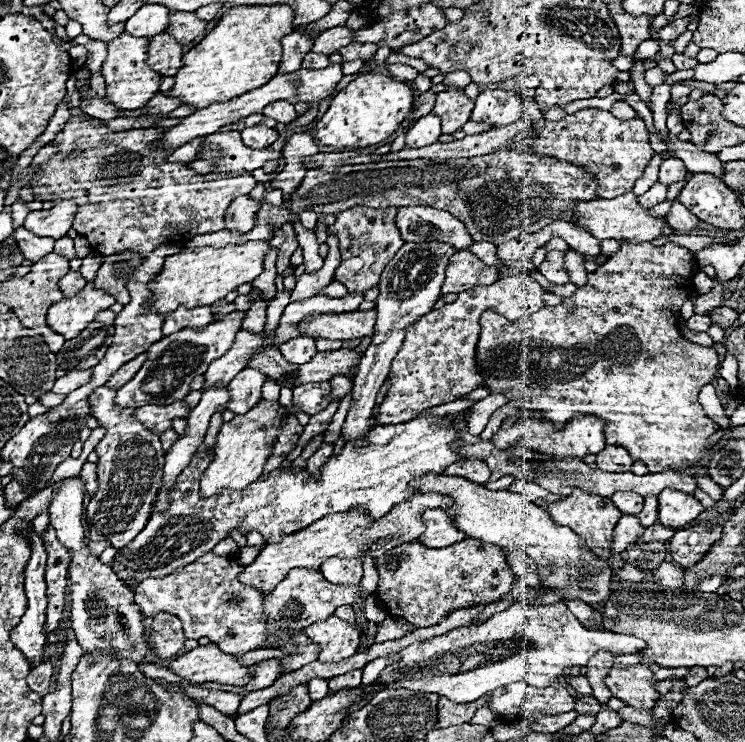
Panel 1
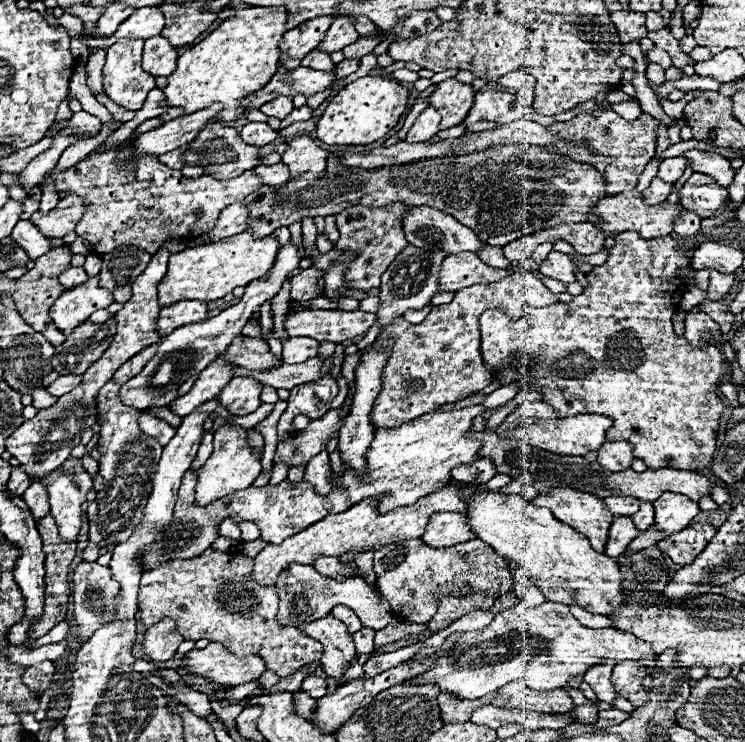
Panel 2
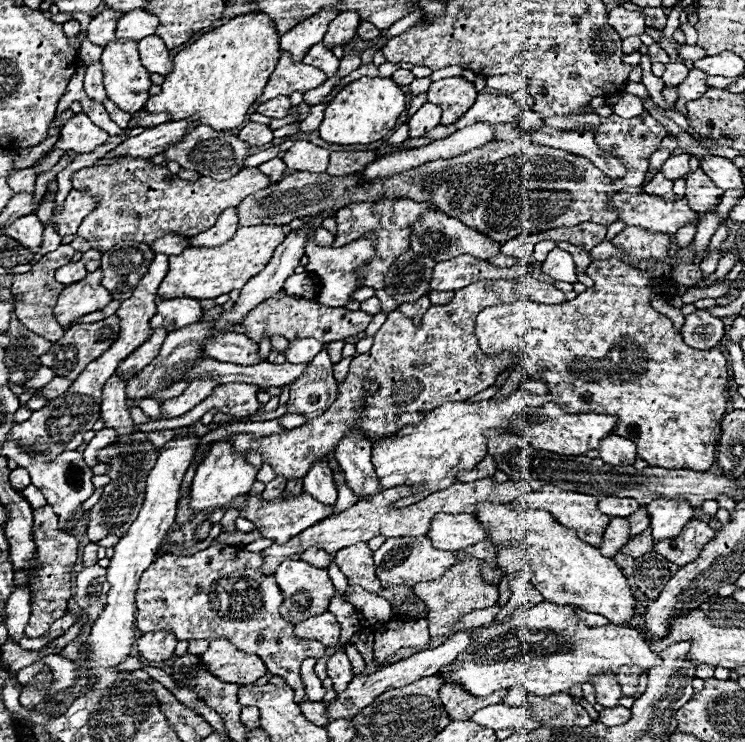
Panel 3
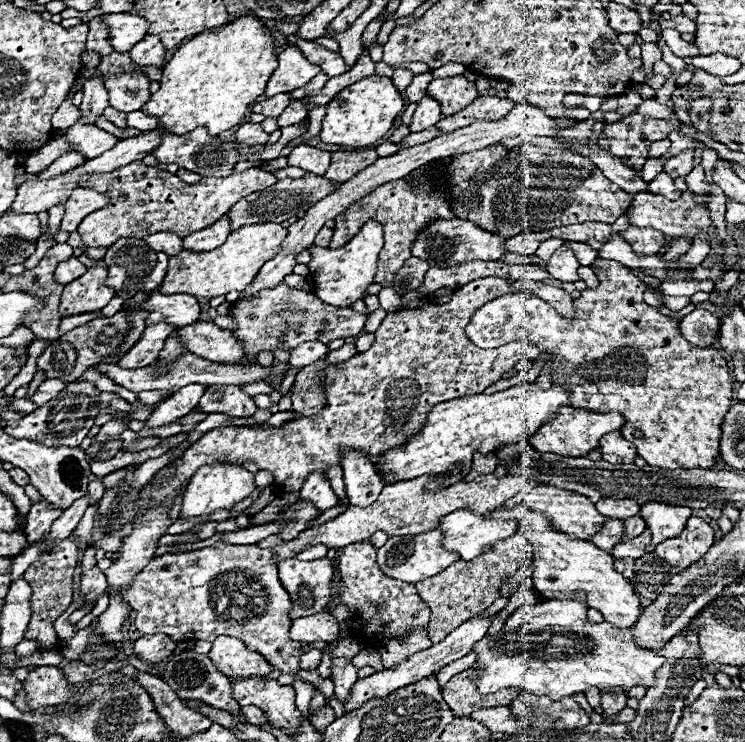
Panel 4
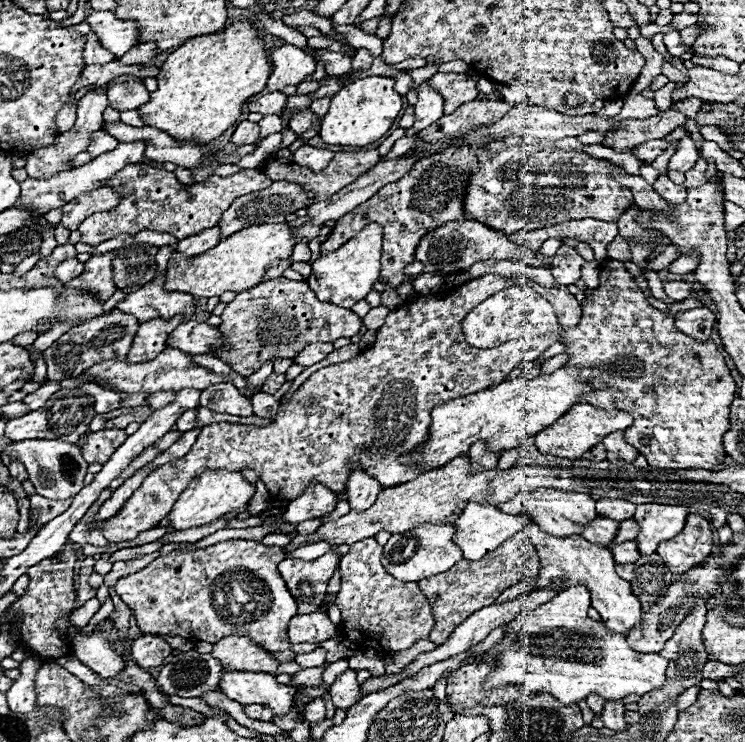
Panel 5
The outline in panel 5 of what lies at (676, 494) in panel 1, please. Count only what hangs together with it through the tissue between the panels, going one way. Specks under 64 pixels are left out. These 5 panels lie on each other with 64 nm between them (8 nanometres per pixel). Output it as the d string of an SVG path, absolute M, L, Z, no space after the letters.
M638 504L634 520L640 524L640 534L636 538L640 554L650 556L662 540L670 540L680 534L688 514L686 506Z

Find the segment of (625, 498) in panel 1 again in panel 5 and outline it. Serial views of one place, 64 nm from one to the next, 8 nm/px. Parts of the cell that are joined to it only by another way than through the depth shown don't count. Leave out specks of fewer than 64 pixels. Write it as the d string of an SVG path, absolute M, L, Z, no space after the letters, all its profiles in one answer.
M602 498L596 502L596 510L600 516L612 518L616 522L628 520L632 518L632 514L636 512L636 504L628 502L628 500L610 500L610 498Z

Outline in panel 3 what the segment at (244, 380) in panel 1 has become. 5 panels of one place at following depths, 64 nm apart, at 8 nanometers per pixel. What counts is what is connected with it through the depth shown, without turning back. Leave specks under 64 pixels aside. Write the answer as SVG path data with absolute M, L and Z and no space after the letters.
M228 382L222 386L216 386L212 396L200 402L200 406L192 408L190 414L184 414L184 418L170 418L170 420L154 420L150 424L144 424L144 430L174 430L182 428L186 424L198 422L208 410L218 408L218 412L246 418L252 416L260 404L256 394L260 392L258 386L254 384L244 384L244 382Z

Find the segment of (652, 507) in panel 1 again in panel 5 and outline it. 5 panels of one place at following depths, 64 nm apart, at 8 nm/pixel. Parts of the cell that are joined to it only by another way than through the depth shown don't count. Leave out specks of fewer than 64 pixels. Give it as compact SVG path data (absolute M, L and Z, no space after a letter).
M630 518L630 520L624 520L624 522L620 522L620 530L618 530L616 538L614 538L614 544L634 540L636 534L638 534L638 526L636 526L636 522L632 522L632 518Z

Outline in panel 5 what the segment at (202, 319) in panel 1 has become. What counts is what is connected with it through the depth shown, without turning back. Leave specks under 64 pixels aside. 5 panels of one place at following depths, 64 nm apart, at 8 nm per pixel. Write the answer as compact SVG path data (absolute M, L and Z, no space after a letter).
M160 274L152 282L148 282L138 292L132 292L118 304L122 312L134 314L140 322L152 318L174 318L178 314L184 316L184 322L190 320L196 312L194 296L184 292L166 292L164 290L166 274Z

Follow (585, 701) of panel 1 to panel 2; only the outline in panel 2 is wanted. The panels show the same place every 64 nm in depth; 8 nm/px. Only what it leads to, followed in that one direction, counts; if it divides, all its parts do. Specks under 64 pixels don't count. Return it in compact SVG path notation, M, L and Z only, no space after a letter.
M588 702L588 704L582 704L582 706L574 706L572 712L576 714L576 720L574 722L594 724L596 722L596 716L598 716L598 706L596 706L596 702Z

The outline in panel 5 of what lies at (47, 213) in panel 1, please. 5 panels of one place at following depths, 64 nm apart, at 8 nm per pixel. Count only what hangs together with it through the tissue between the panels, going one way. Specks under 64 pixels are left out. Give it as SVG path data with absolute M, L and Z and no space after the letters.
M100 188L100 190L90 190L88 194L80 194L76 198L72 198L72 202L64 204L64 216L62 216L62 226L68 230L78 230L80 222L86 220L88 216L96 214L96 212L104 212L104 210L112 210L122 196L114 194L108 188Z

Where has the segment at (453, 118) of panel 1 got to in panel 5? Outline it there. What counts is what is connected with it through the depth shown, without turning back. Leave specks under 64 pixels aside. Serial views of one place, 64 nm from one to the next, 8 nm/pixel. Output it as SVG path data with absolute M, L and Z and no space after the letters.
M436 72L430 78L430 82L444 96L444 114L452 114L458 106L478 96L478 90L476 90L478 76L476 74L440 74Z

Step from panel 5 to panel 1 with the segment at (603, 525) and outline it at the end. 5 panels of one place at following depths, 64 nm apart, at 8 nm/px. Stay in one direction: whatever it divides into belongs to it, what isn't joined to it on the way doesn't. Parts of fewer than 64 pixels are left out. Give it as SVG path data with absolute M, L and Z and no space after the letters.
M622 516L614 528L614 540L612 540L612 552L620 554L630 544L636 544L638 538L644 534L644 526L636 516Z

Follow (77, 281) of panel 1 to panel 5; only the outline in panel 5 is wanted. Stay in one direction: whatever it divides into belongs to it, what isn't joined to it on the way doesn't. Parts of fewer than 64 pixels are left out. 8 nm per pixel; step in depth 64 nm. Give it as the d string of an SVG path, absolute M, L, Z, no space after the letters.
M68 258L68 260L60 262L60 266L56 266L54 276L56 276L62 284L66 284L66 282L74 280L76 276L80 276L82 272L84 272L84 264L78 262L76 258Z

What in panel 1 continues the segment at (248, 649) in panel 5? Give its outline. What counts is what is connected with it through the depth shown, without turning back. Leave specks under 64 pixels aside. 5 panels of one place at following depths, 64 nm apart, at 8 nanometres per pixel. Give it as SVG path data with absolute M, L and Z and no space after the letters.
M214 642L176 656L168 664L168 670L190 684L216 682L228 686L244 686L250 678L250 666L240 666L232 654L224 654Z

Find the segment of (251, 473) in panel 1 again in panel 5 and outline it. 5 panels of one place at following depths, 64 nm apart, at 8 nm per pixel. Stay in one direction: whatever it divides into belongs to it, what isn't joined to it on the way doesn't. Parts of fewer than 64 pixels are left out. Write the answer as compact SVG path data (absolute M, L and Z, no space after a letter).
M208 470L204 474L198 474L188 484L188 488L180 494L172 512L168 514L170 526L174 526L176 530L186 530L186 528L210 524L210 522L218 520L222 514L226 514L230 510L244 508L252 496L254 496L254 486L242 476L242 472L236 472L236 470Z

